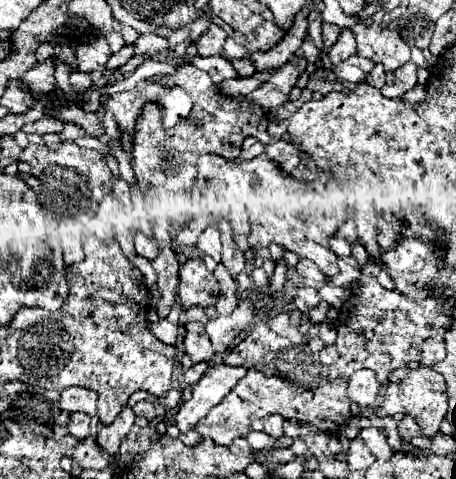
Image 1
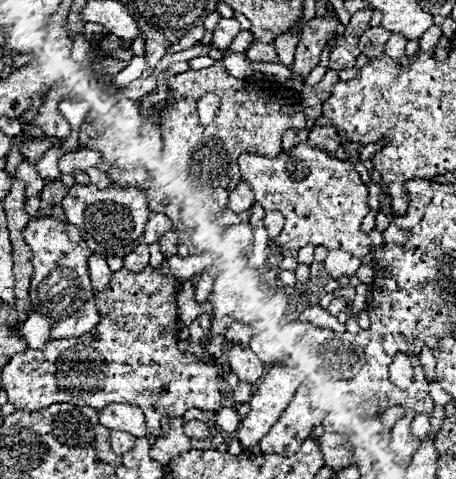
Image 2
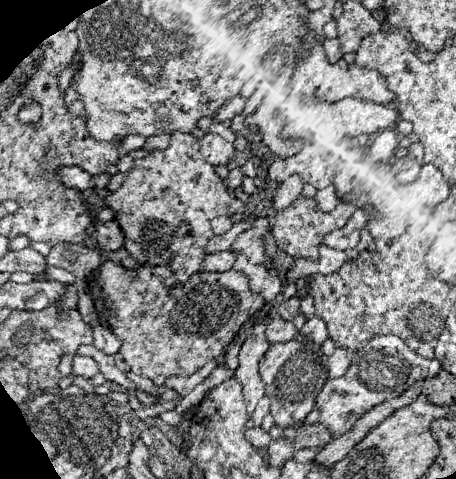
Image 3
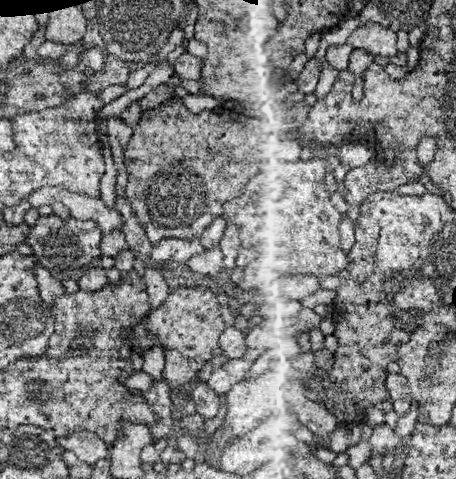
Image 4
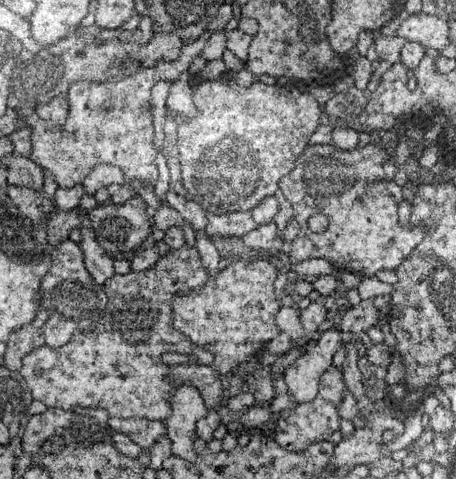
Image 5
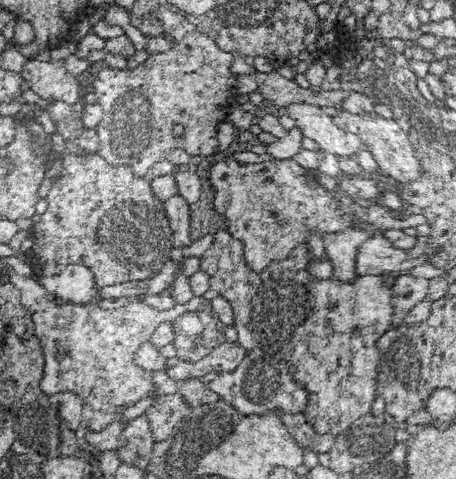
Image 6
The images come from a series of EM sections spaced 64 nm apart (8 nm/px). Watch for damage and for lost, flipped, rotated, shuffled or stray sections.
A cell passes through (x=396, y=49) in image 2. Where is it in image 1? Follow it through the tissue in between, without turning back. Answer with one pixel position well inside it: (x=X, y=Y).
(x=376, y=77)

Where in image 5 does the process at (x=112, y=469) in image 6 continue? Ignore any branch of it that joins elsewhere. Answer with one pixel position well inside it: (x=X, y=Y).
(x=3, y=146)

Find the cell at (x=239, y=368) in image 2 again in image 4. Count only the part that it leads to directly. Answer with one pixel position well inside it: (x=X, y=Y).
(x=208, y=403)

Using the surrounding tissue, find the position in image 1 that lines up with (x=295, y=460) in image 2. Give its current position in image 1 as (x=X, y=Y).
(x=229, y=451)

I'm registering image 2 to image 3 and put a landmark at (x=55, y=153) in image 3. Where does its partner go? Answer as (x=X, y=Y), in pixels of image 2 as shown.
(x=412, y=137)

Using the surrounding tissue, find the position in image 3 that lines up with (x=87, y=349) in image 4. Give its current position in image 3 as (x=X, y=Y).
(x=369, y=304)

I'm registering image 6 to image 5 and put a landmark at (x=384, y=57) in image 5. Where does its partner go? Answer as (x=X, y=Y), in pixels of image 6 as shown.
(x=16, y=88)

